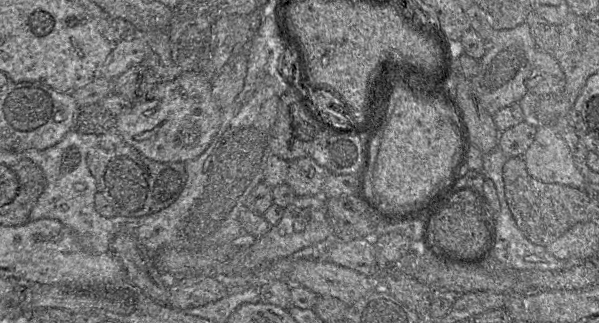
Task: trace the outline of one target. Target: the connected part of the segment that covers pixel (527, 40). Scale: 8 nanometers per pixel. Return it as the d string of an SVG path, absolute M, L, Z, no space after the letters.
M526 22L514 28L492 30L492 41L479 60L479 72L471 78L471 88L482 107L494 115L500 109L519 102L527 93L526 80L533 64L536 43Z

